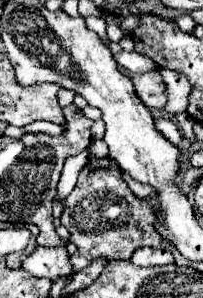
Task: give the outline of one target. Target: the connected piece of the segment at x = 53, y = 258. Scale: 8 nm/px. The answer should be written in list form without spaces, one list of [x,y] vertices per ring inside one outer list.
[[[37,246],[29,256],[25,256],[21,268],[37,278],[49,278],[49,280],[57,280],[61,276],[73,274],[65,246],[59,248]]]

